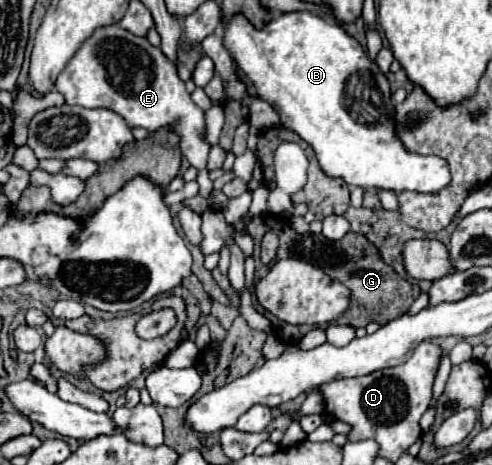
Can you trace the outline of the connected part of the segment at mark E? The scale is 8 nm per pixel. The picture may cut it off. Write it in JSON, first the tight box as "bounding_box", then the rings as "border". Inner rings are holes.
{"bounding_box":[55,24,213,198],"border":[[[119,24],[97,28],[75,52],[71,62],[59,74],[55,90],[65,96],[69,106],[83,108],[107,108],[125,118],[127,126],[141,126],[149,132],[177,122],[177,132],[181,136],[183,156],[199,170],[197,182],[201,186],[199,194],[207,198],[213,190],[213,182],[205,170],[207,154],[211,144],[205,140],[205,114],[193,104],[185,90],[185,82],[177,76],[177,64],[165,60],[161,48],[155,48],[147,38],[133,36],[125,32]]]}

